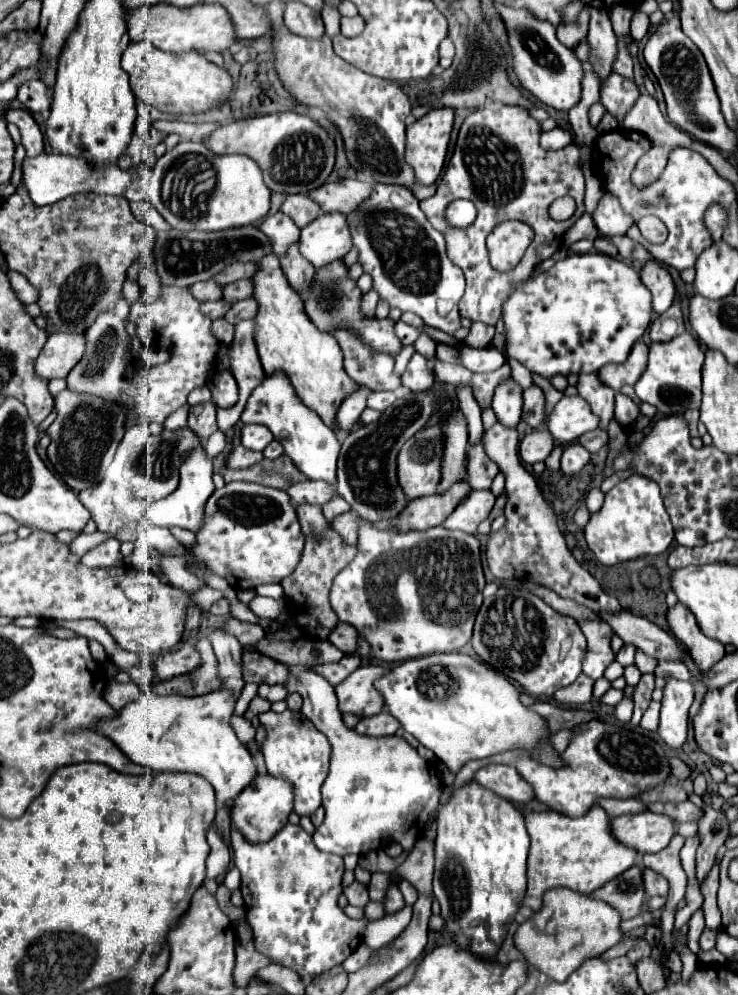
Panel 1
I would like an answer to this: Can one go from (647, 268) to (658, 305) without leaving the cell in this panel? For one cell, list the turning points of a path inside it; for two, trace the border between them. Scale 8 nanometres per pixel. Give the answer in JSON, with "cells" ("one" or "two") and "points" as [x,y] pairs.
{"cells":"one","points":[[662,273],[666,291]]}

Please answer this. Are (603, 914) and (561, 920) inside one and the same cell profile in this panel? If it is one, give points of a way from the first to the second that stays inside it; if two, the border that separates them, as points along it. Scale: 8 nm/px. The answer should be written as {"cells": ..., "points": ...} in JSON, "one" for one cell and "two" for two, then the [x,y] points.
{"cells":"one","points":[[582,922]]}

